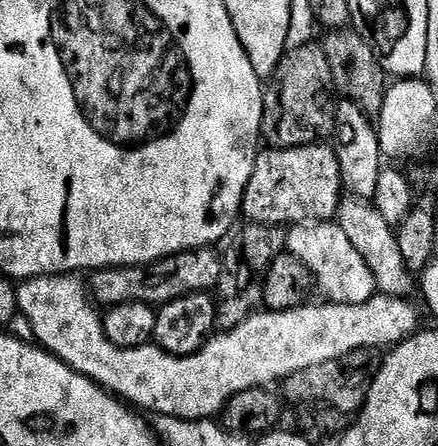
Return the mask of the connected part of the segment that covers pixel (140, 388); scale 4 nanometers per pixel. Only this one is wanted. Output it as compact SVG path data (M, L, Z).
M68 273L66 275L40 275L38 279L29 279L18 284L19 295L19 310L20 316L27 318L27 323L31 326L31 331L36 335L38 346L45 351L50 351L56 359L60 359L66 367L72 367L79 375L84 375L87 379L92 379L97 386L102 387L103 390L111 392L112 395L126 401L132 408L143 409L145 407L149 411L155 411L158 416L172 415L175 419L190 419L192 421L207 421L212 417L218 416L226 407L227 402L242 391L248 391L254 387L270 388L272 385L278 384L280 381L287 379L293 373L297 373L301 369L307 369L313 365L321 365L325 361L333 361L334 359L343 359L347 355L353 354L355 351L360 351L366 347L374 347L376 349L390 349L396 343L401 343L405 339L410 339L412 335L420 330L419 311L411 304L410 298L399 299L395 295L385 295L377 293L369 301L358 303L357 305L349 305L348 303L333 303L330 301L320 302L320 307L311 307L312 305L304 305L302 307L295 307L292 311L272 311L270 309L260 310L254 313L244 321L243 324L237 325L232 331L224 331L216 334L214 337L208 339L207 344L192 355L170 355L167 351L163 351L160 347L148 345L145 347L134 347L133 349L125 349L113 345L113 341L109 341L109 337L103 328L103 315L100 308L97 306L86 282L83 283L78 274Z

